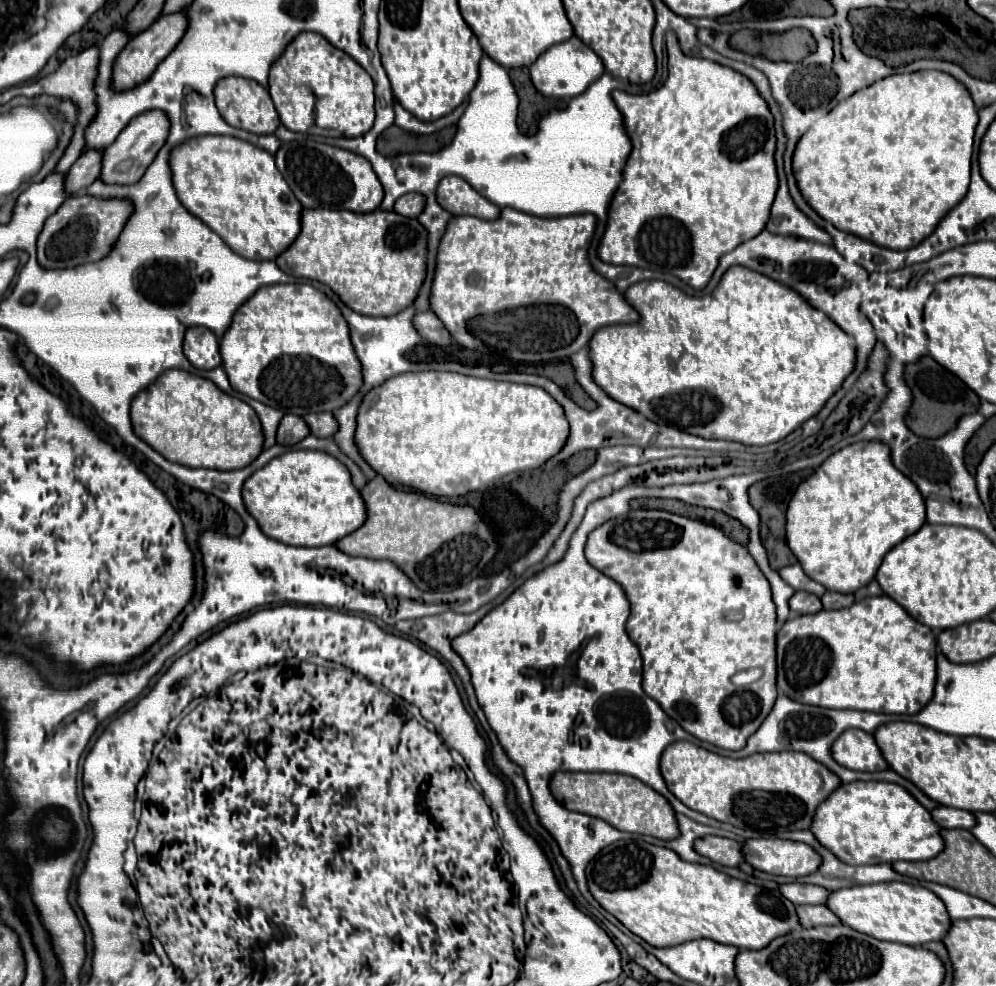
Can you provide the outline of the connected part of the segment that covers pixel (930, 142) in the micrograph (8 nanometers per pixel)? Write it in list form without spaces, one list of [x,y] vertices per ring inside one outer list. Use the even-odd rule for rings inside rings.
[[[918,71],[918,73],[902,73],[902,75],[890,75],[888,79],[876,81],[872,87],[864,87],[856,91],[852,97],[844,99],[840,105],[836,105],[828,115],[818,119],[798,141],[796,151],[792,155],[792,169],[798,183],[800,193],[804,193],[804,199],[820,217],[826,221],[832,221],[840,231],[856,235],[860,239],[872,241],[874,245],[888,247],[888,249],[910,249],[918,245],[926,235],[930,235],[940,219],[962,201],[964,193],[968,191],[970,181],[970,157],[972,157],[972,145],[974,145],[974,127],[978,123],[978,111],[972,103],[970,93],[966,93],[966,87],[962,83],[956,83],[954,77],[940,73],[940,71]]]

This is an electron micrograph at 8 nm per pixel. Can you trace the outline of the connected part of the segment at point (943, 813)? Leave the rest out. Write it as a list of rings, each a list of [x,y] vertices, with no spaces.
[[[936,807],[930,815],[932,819],[938,821],[940,827],[946,827],[946,829],[972,829],[976,823],[972,813],[952,809],[952,807]]]

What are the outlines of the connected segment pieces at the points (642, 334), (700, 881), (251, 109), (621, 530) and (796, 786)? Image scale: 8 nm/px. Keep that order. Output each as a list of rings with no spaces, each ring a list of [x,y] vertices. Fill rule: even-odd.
[[[730,267],[720,279],[718,287],[712,291],[712,295],[688,297],[686,293],[682,293],[680,289],[664,281],[638,281],[632,287],[628,287],[628,291],[624,291],[624,299],[638,311],[640,319],[628,325],[608,325],[604,329],[598,329],[592,335],[588,349],[590,349],[592,367],[594,367],[592,377],[596,385],[600,385],[600,389],[604,389],[608,397],[612,397],[614,401],[620,401],[622,405],[628,405],[630,409],[636,409],[640,415],[648,417],[650,421],[656,421],[656,423],[660,421],[704,439],[726,439],[726,441],[738,441],[742,445],[770,445],[784,439],[788,433],[798,429],[806,419],[814,417],[824,407],[828,397],[840,389],[846,375],[852,373],[852,367],[856,361],[854,339],[848,333],[840,331],[838,325],[834,325],[828,315],[810,307],[796,291],[784,287],[782,283],[772,281],[770,277],[754,273],[746,267]]]
[[[616,841],[604,847],[590,861],[586,869],[586,881],[600,907],[614,915],[630,933],[638,935],[652,947],[674,947],[692,939],[712,939],[738,949],[764,949],[772,939],[798,927],[794,905],[776,889],[768,891],[752,883],[730,879],[708,865],[686,863],[672,849],[646,841]]]
[[[224,77],[216,83],[214,87],[214,97],[216,97],[216,107],[220,115],[226,119],[228,125],[246,129],[256,135],[270,135],[276,131],[280,125],[278,113],[274,109],[274,103],[270,99],[270,93],[256,81],[246,79],[246,77]]]
[[[636,509],[598,525],[588,535],[584,555],[592,567],[618,581],[630,601],[626,633],[640,649],[644,693],[696,739],[728,751],[742,749],[746,739],[762,725],[778,695],[776,607],[772,603],[770,583],[746,547],[728,539],[718,527],[668,511]],[[732,609],[742,611],[744,619],[726,621],[724,615]]]
[[[674,741],[664,749],[660,761],[662,777],[668,789],[690,809],[714,817],[718,821],[730,823],[742,829],[758,829],[758,831],[776,831],[776,829],[808,829],[814,817],[816,807],[840,785],[840,779],[830,773],[824,765],[816,763],[806,753],[798,751],[782,751],[782,753],[758,753],[744,759],[730,759],[706,751],[688,741]]]

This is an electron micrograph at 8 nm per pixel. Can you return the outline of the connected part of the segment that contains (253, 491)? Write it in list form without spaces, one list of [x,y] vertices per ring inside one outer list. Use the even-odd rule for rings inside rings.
[[[310,449],[286,451],[252,473],[244,481],[242,499],[264,535],[296,547],[334,545],[366,519],[364,501],[352,485],[348,469],[332,455]]]

